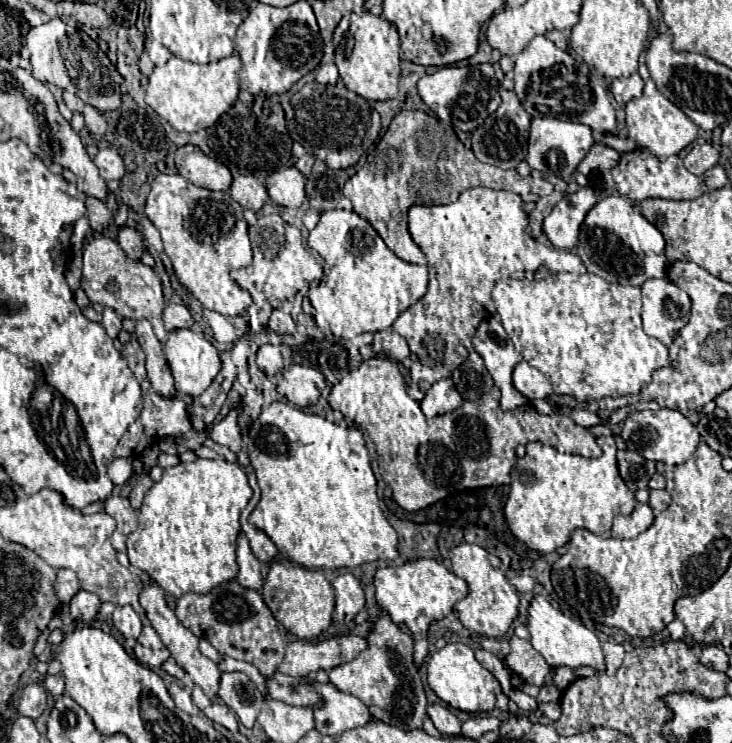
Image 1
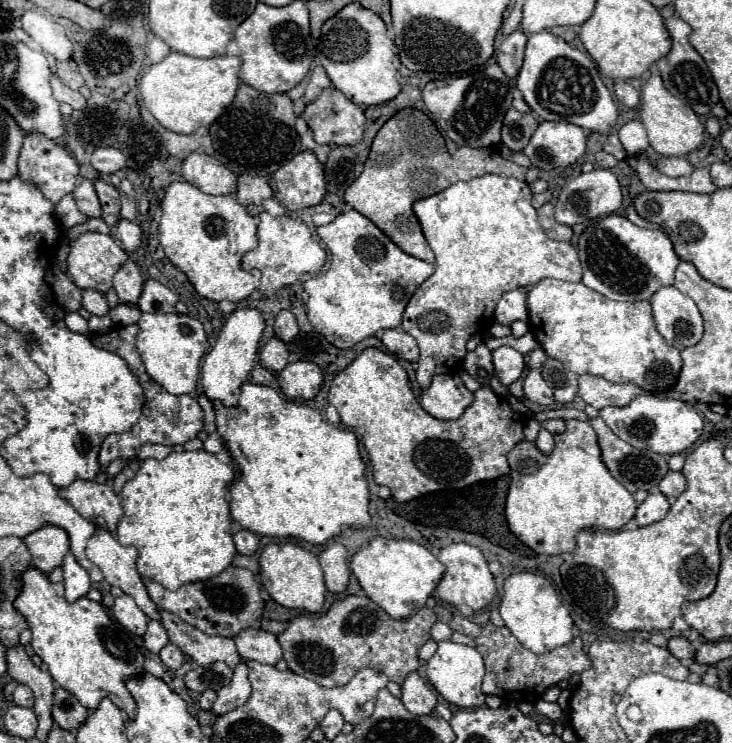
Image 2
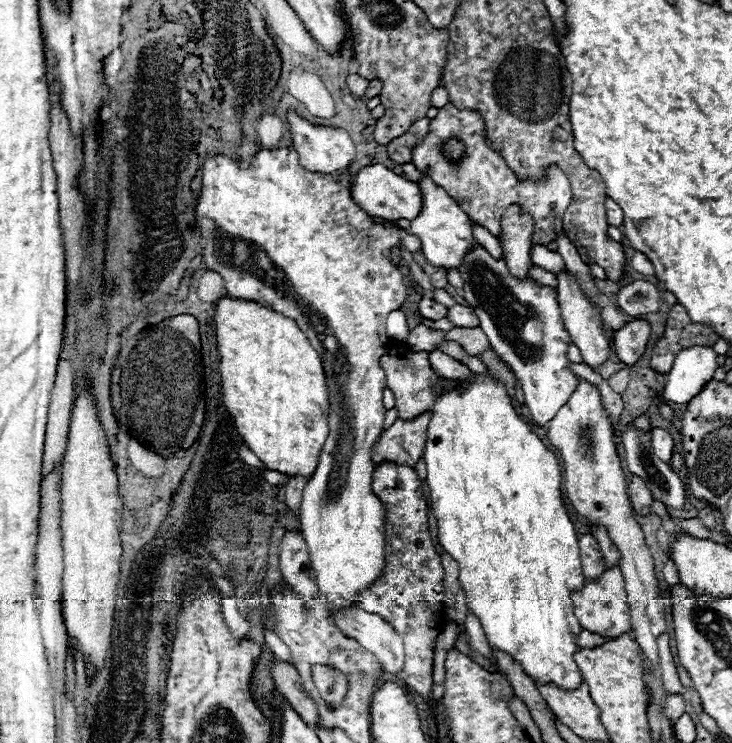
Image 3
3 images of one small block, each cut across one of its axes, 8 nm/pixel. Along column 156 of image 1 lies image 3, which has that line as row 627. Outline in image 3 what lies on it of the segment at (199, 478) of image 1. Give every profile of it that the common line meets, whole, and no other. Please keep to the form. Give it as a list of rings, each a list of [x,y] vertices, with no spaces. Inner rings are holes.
[[[476,374],[476,384],[466,384],[458,386],[458,390],[446,392],[432,408],[432,420],[428,426],[428,440],[426,440],[426,450],[424,450],[424,462],[428,468],[428,478],[426,484],[430,488],[432,496],[432,514],[438,524],[438,542],[440,546],[458,562],[460,566],[460,588],[464,592],[464,598],[468,602],[468,608],[474,612],[474,616],[480,620],[482,630],[486,634],[486,640],[490,648],[496,648],[504,654],[508,654],[520,668],[532,678],[536,686],[544,684],[556,684],[560,690],[574,690],[582,682],[582,674],[572,658],[572,654],[580,648],[578,646],[578,634],[584,630],[574,614],[574,606],[570,600],[572,590],[582,590],[586,584],[584,572],[582,572],[582,562],[580,562],[580,548],[578,548],[578,534],[574,530],[574,524],[568,518],[568,512],[564,508],[560,484],[562,484],[562,474],[560,474],[560,464],[554,452],[550,452],[544,442],[532,432],[532,428],[520,420],[516,414],[512,400],[504,388],[504,384],[498,384],[490,374]]]

